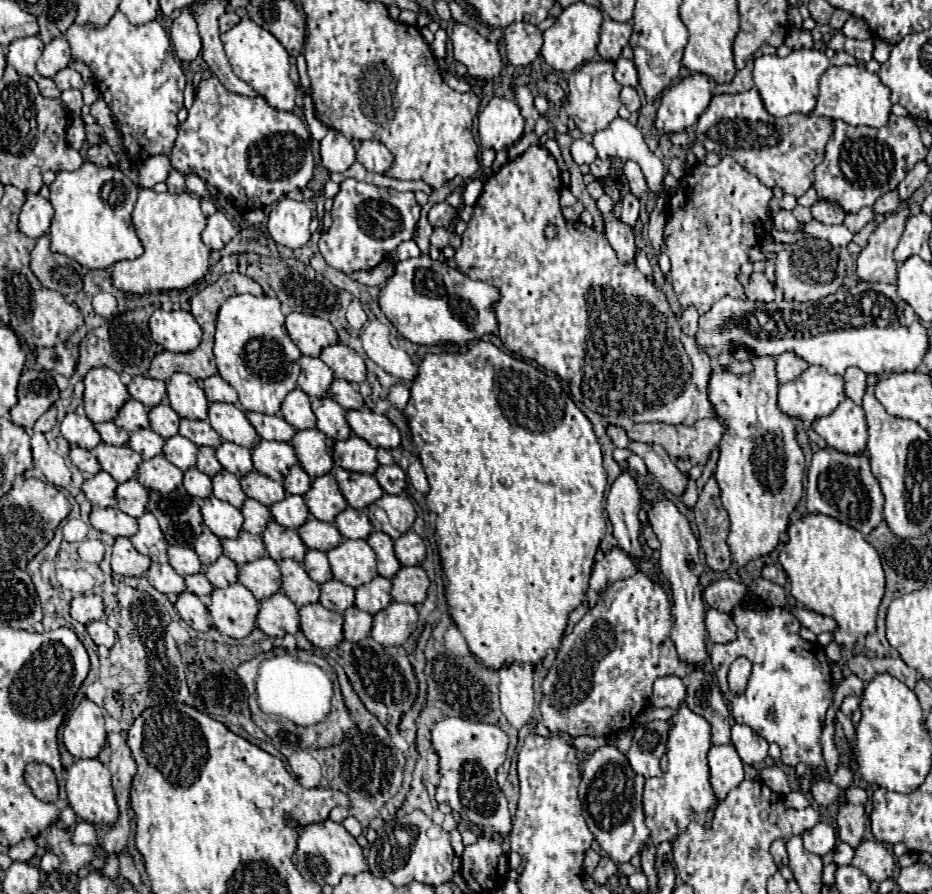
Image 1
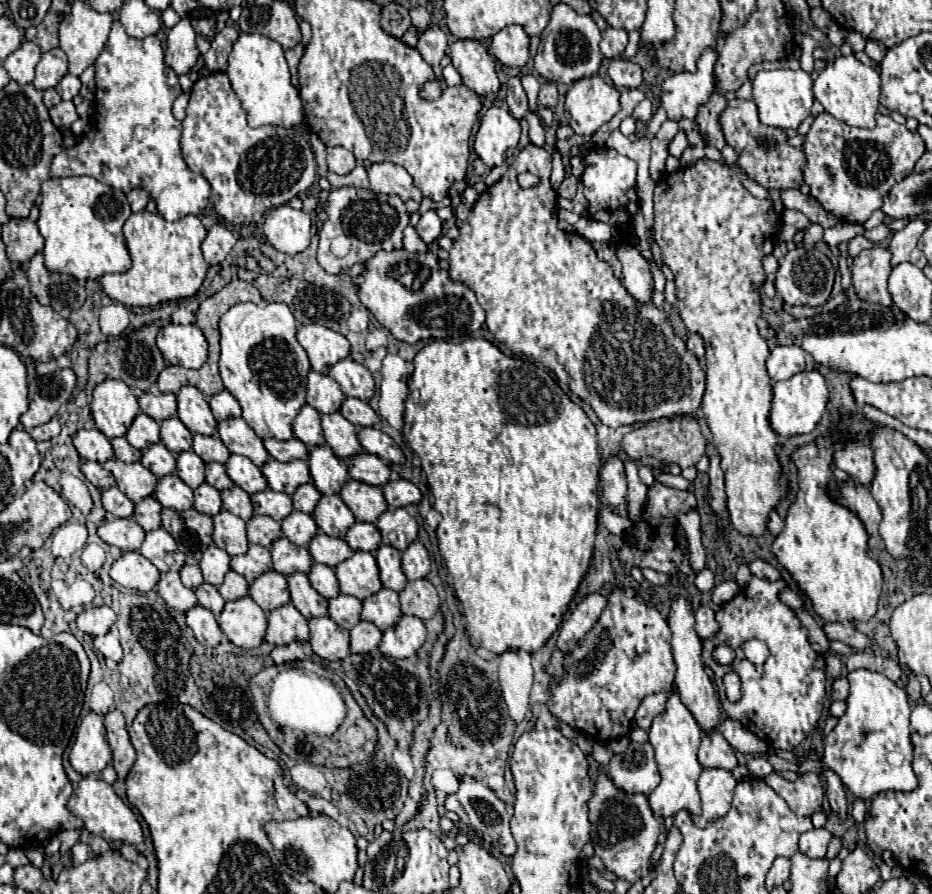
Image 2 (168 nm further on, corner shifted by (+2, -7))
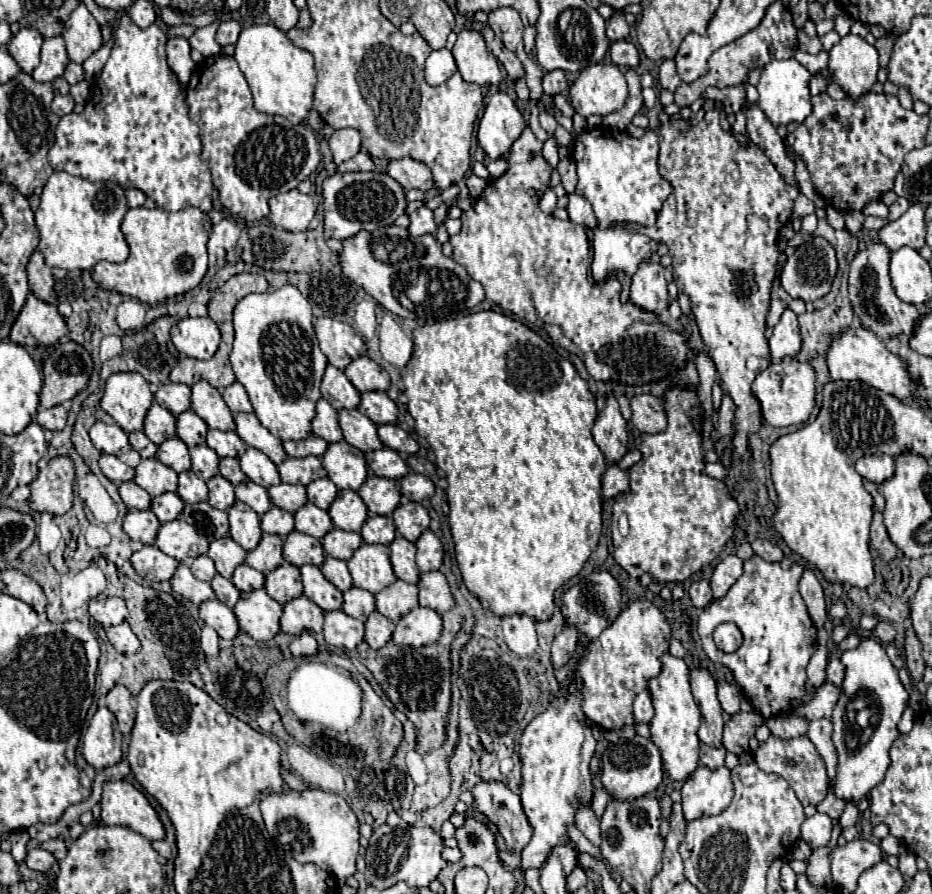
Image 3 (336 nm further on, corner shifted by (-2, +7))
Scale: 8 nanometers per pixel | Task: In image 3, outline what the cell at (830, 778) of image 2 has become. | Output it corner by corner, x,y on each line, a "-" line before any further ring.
817,719
817,721
809,723
807,737
815,745
819,755
823,757
823,761
827,765
829,779
835,781
835,777
837,777
837,751
835,751
835,745
831,741
831,729
833,727
831,727
829,719

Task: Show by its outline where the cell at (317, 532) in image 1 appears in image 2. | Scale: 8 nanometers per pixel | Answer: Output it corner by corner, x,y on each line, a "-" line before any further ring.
321,529
311,539
307,549
317,563
323,563
323,565
329,565
329,567
337,567
339,563
343,563
345,559
349,559
353,555
353,551
349,549
349,545
343,539
329,537

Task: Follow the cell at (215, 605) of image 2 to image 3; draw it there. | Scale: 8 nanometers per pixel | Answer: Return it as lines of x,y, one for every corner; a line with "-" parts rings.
215,575
213,581
211,581
211,587
213,587
213,591
215,591
215,597
217,597
221,603
225,603
227,607
233,607
233,605
237,603
239,591
235,589
235,585
233,585
229,579
225,579
225,577
221,577
221,575

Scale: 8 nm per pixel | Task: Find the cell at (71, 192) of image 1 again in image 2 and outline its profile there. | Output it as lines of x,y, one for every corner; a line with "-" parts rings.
65,177
65,179
47,179
41,187
41,213
37,219
39,233
45,239
43,257
49,271
71,275
79,281
99,279
105,273
123,273
131,267
131,257
123,239
123,223
131,215
131,207
123,191
117,191
105,183
99,183
93,177

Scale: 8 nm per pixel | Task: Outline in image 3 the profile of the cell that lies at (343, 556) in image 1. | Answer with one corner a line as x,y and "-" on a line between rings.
363,543
347,561
347,567
353,577
353,585
367,589
369,593
379,593
397,579
391,569
387,545

